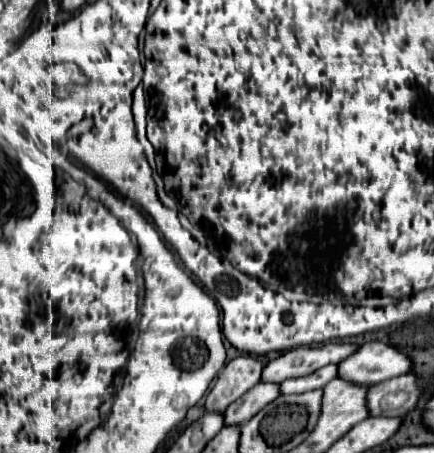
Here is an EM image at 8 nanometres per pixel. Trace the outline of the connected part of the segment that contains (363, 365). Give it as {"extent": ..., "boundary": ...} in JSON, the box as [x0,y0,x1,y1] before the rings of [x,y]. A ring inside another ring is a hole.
{"extent":[337,343,411,387],"boundary":[[[365,343],[337,365],[337,377],[343,381],[371,387],[381,381],[405,375],[411,369],[409,357],[385,343]]]}

